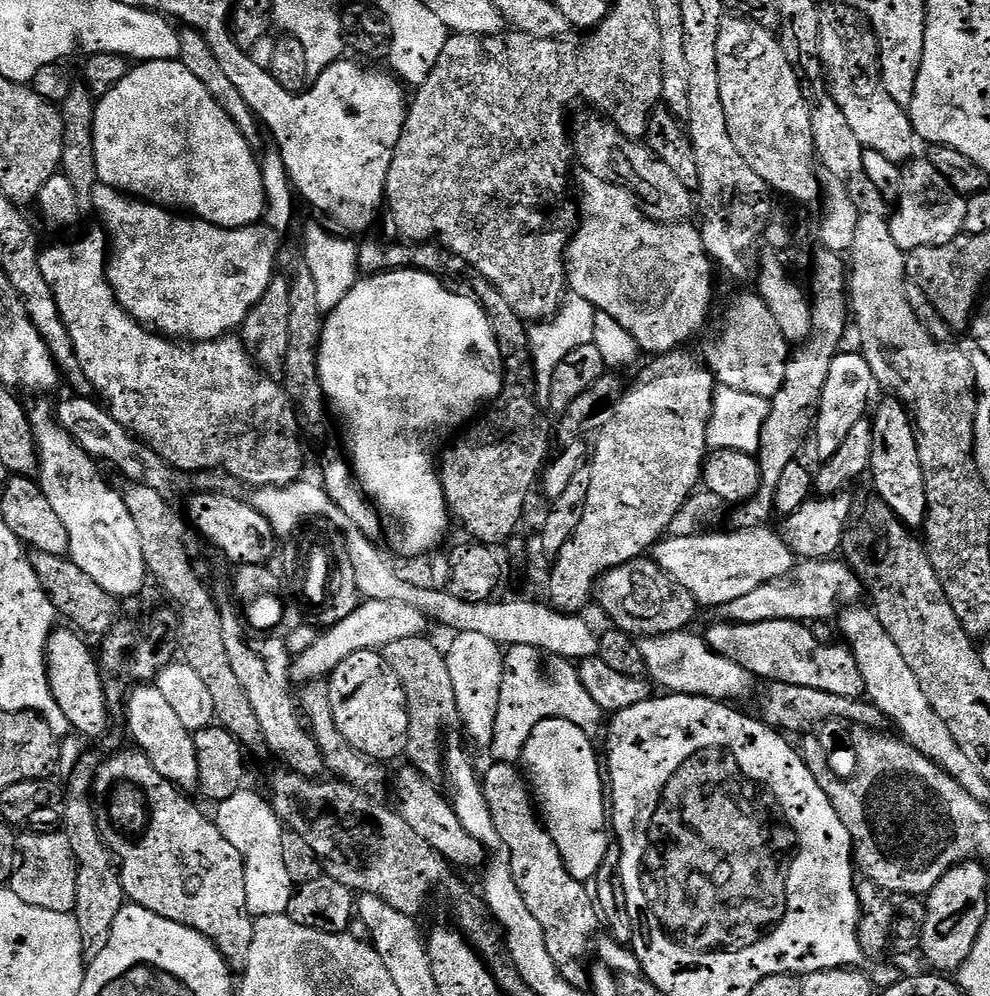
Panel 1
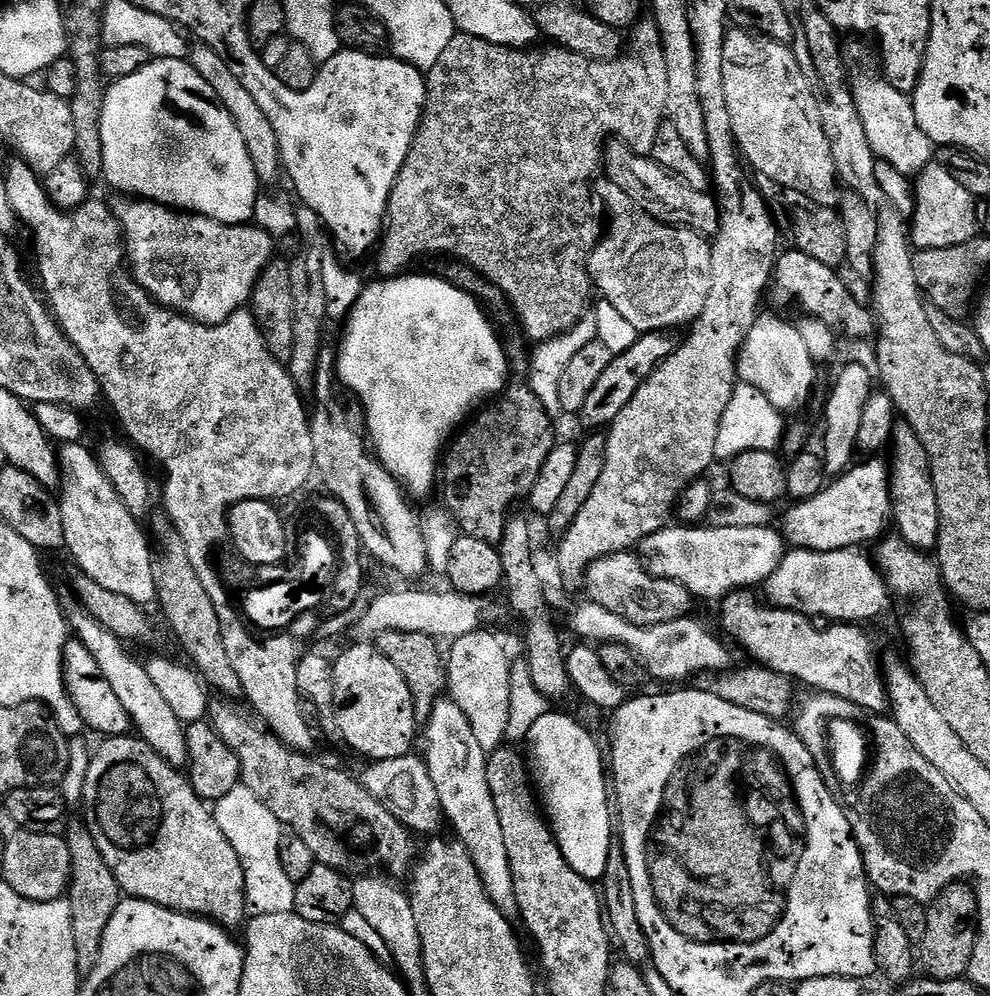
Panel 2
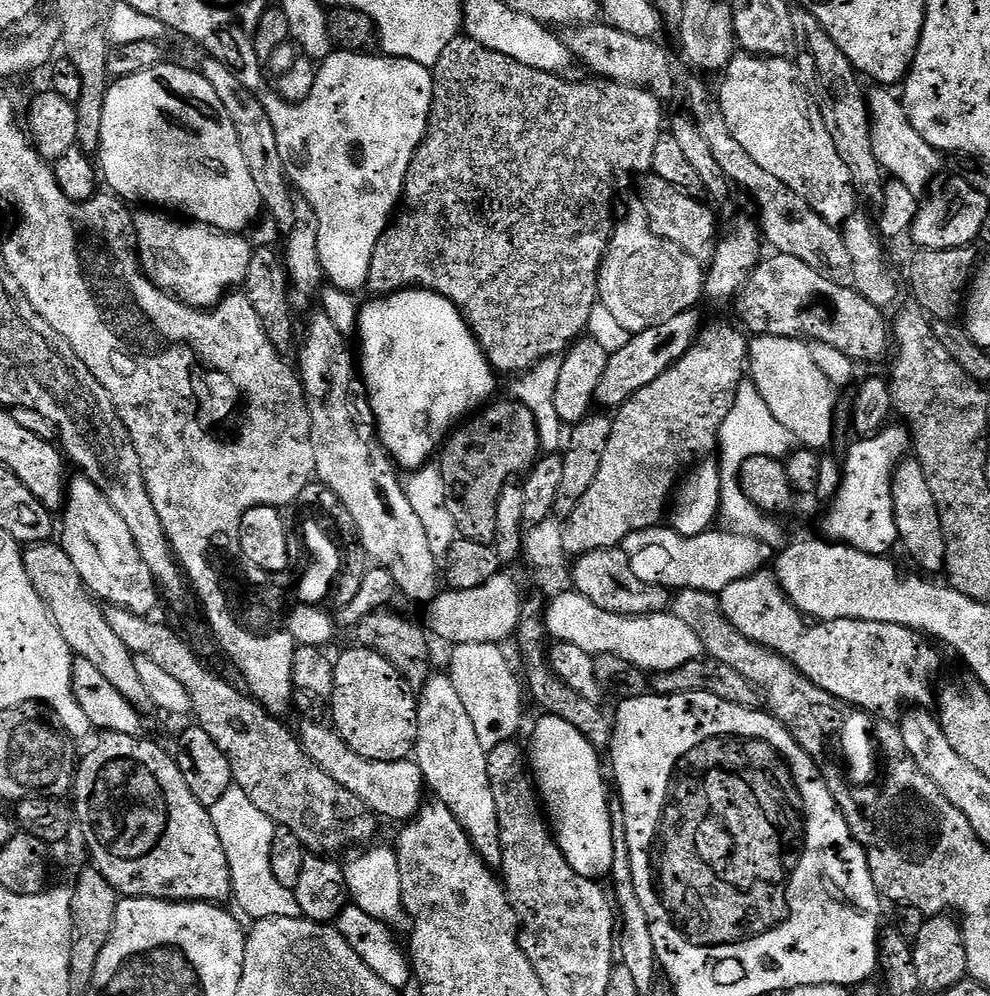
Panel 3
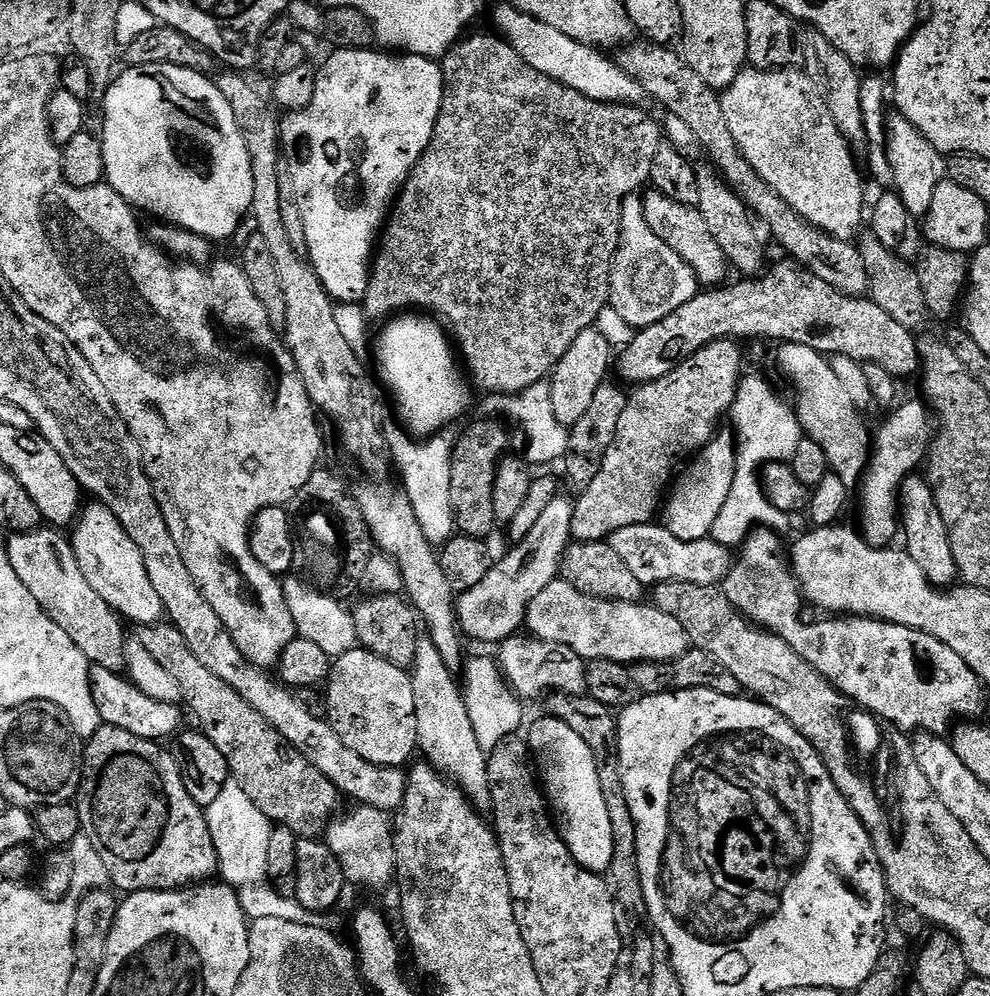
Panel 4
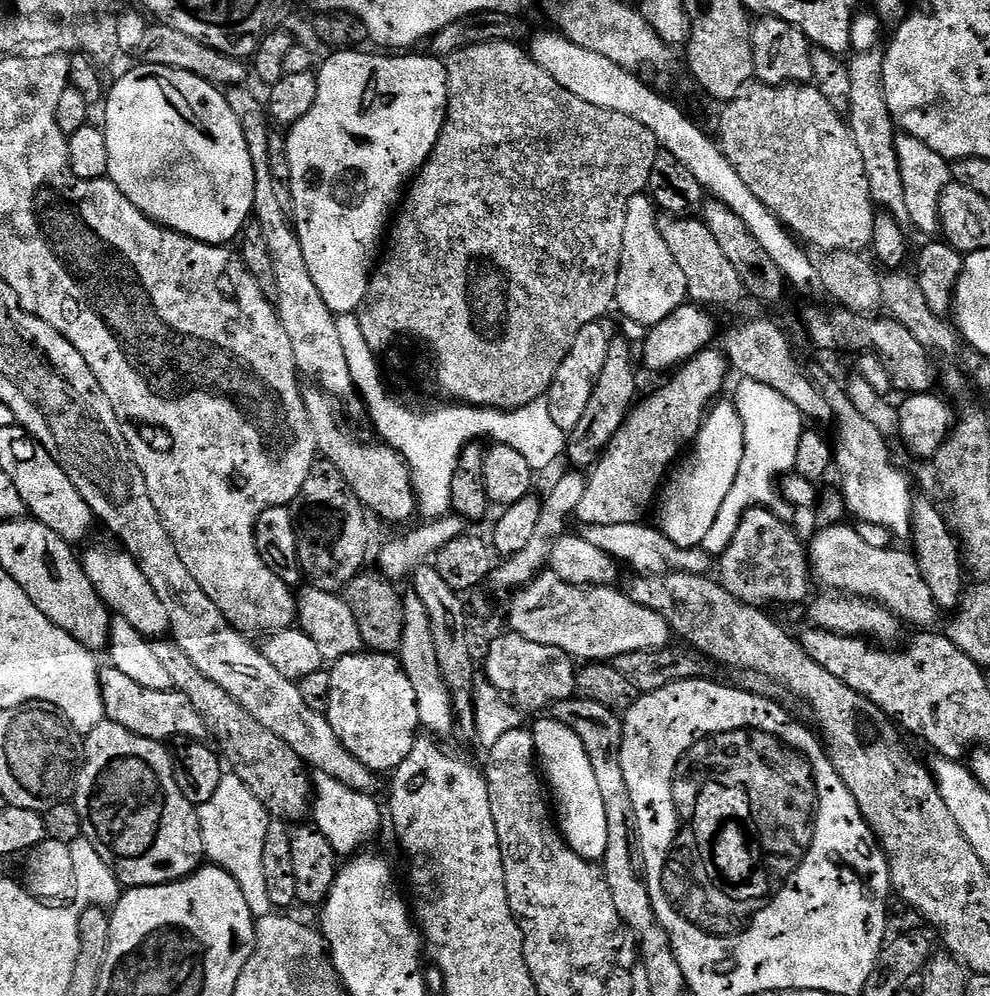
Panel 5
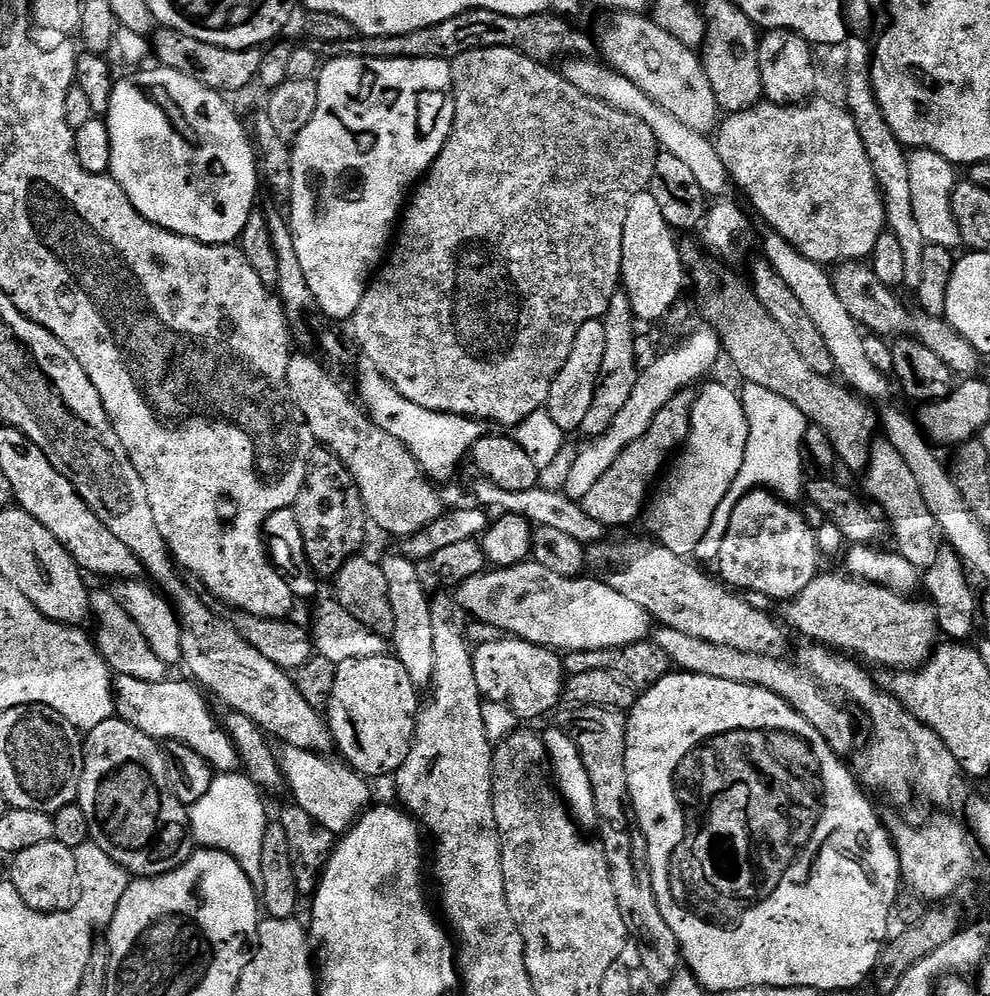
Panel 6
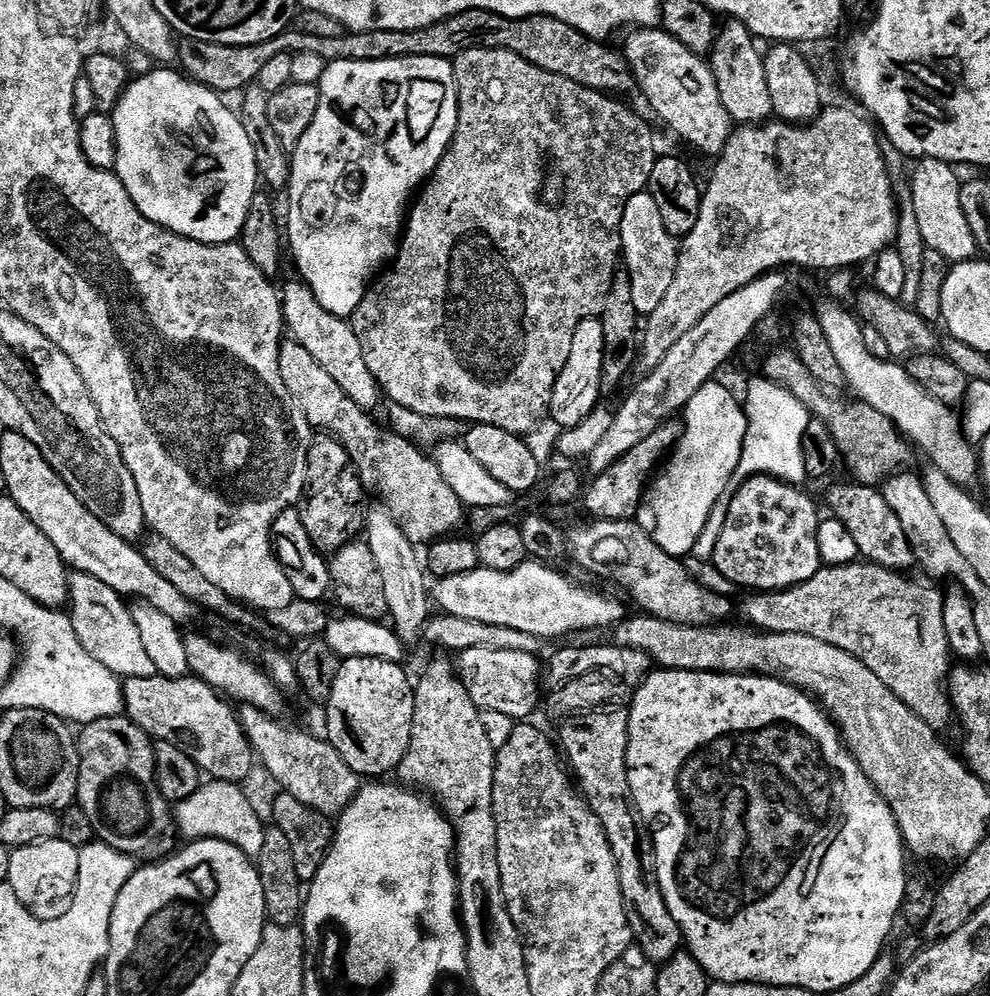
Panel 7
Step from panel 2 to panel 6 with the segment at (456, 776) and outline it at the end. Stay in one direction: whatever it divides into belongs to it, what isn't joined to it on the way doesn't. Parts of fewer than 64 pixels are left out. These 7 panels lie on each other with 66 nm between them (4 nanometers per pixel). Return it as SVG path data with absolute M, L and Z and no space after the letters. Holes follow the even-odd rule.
M404 555L386 557L382 567L390 586L390 604L394 606L394 630L390 637L394 655L406 666L406 674L410 674L410 682L414 682L416 689L427 689L434 674L434 618L430 592L424 589L424 580L416 569L419 567Z

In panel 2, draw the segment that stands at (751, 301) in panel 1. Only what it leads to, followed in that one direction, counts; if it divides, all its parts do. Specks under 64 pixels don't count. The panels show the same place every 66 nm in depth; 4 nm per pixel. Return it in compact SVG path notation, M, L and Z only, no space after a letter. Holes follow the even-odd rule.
M757 315L744 347L736 357L736 374L743 383L754 386L754 390L762 390L770 406L782 414L789 414L811 398L816 371L818 366L810 358L810 350L802 343L802 334L795 323L787 324L776 316Z

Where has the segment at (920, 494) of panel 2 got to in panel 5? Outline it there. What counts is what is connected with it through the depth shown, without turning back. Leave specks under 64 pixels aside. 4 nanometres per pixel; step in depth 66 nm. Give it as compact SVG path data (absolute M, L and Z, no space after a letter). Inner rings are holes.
M920 498L912 501L912 540L916 542L914 555L916 565L930 589L937 609L952 608L959 609L960 601L966 591L966 569L962 559L962 544L959 539L948 529L944 516L928 500Z

